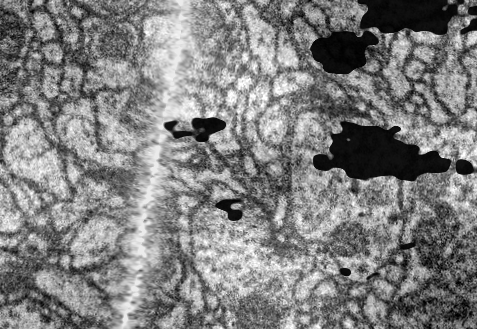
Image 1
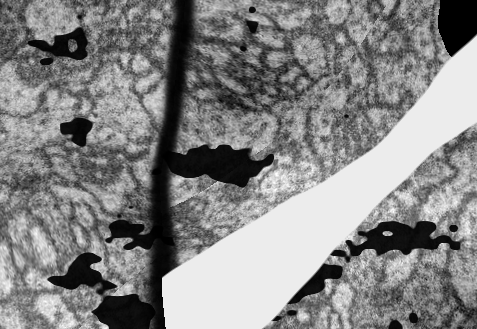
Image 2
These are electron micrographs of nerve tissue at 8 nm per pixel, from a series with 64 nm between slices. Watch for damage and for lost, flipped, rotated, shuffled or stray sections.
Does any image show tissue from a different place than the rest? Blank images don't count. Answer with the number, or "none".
none

